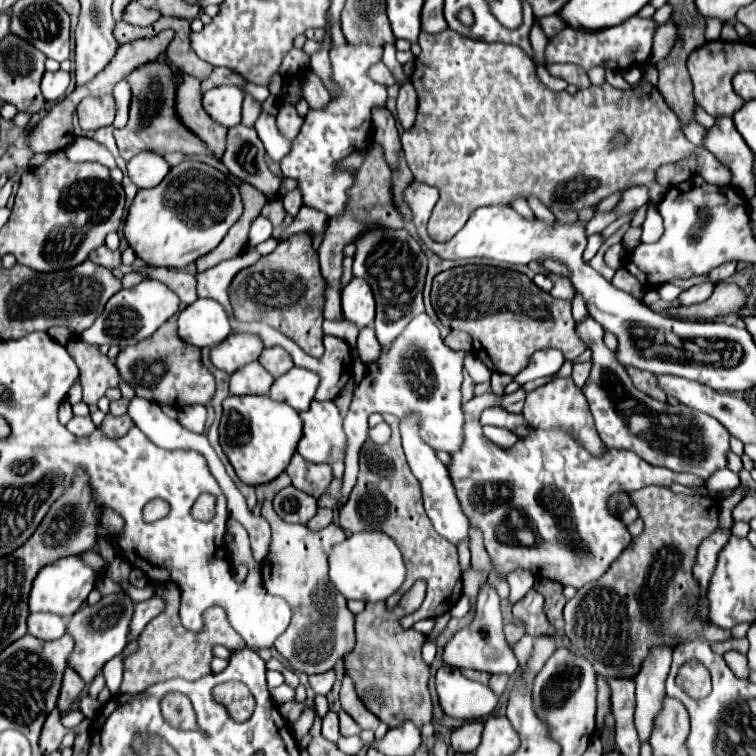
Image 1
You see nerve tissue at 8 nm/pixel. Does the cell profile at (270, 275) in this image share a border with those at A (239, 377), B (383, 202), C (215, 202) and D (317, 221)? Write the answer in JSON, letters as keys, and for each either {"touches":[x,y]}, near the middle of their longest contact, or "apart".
{"A":"apart","B":{"touches":[324,279]},"C":"apart","D":{"touches":[294,233]}}

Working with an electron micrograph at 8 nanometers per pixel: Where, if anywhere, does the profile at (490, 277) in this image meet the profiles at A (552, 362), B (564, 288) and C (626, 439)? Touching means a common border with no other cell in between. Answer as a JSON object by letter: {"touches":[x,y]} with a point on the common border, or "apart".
{"A":{"touches":[538,350]},"B":{"touches":[559,298]},"C":{"touches":[578,335]}}

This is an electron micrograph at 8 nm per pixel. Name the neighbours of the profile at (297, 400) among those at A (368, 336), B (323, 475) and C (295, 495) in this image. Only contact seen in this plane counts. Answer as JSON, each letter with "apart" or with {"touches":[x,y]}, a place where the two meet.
{"A":"apart","B":"apart","C":"apart"}

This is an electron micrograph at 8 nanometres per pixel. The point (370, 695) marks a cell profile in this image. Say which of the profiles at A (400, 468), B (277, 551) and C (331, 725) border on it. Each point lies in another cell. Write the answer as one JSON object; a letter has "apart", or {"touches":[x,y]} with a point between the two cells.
{"A":{"touches":[404,627]},"B":{"touches":[355,636]},"C":"apart"}

